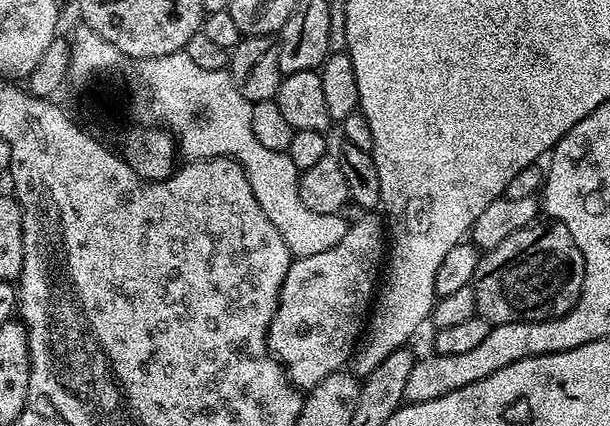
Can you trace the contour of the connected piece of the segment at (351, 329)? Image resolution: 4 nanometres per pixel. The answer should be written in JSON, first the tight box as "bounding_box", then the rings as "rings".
{"bounding_box":[268,214,386,390],"rings":[[[364,214],[361,220],[352,220],[346,230],[346,235],[342,237],[342,242],[338,242],[338,246],[330,246],[330,250],[322,250],[322,254],[310,254],[293,259],[290,270],[286,274],[286,278],[282,282],[282,290],[280,291],[280,301],[276,307],[274,318],[268,327],[268,350],[271,355],[275,356],[281,364],[284,365],[288,379],[292,381],[295,388],[307,390],[318,386],[318,382],[322,382],[322,378],[326,378],[330,374],[341,371],[347,365],[348,359],[352,357],[352,350],[356,347],[356,342],[360,338],[364,325],[370,315],[370,309],[374,303],[374,293],[378,288],[378,277],[382,272],[382,265],[386,260],[386,228],[376,214]]]}

